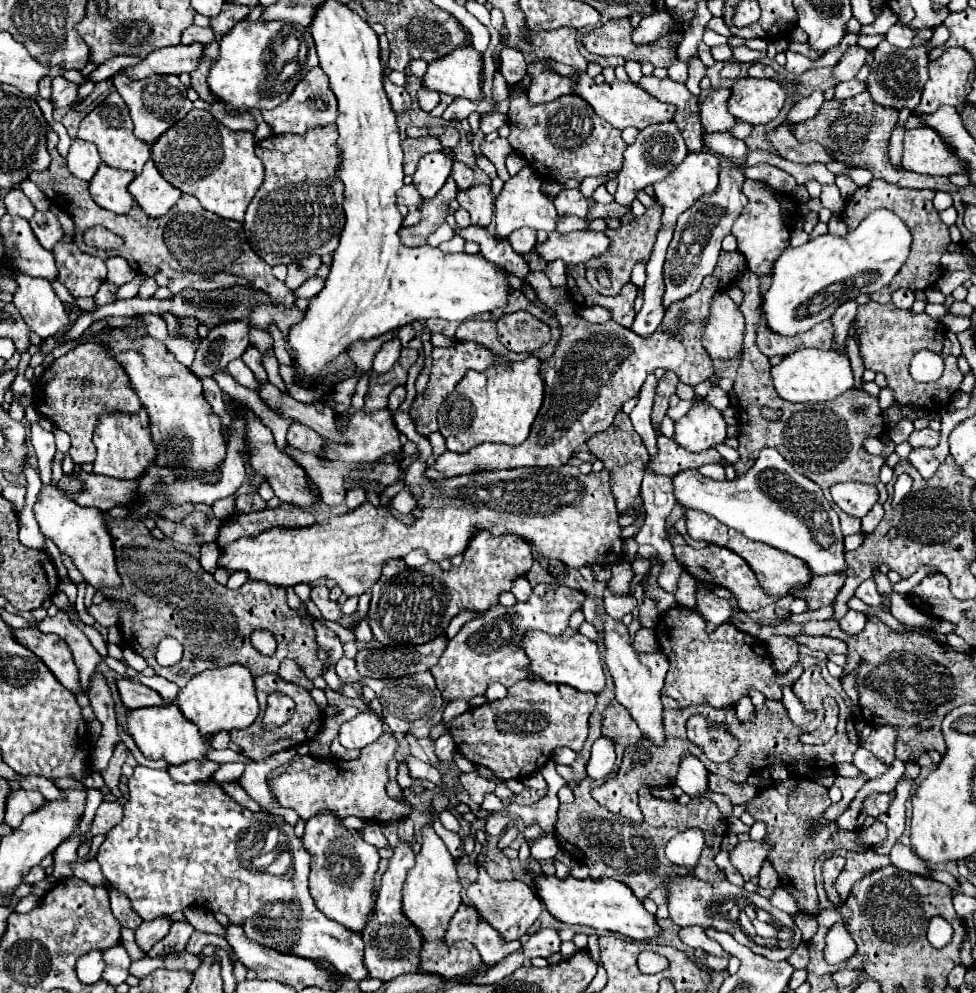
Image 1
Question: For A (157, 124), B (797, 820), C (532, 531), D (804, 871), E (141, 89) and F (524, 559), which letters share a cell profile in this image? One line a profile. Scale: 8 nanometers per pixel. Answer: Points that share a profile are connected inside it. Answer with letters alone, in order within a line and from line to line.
A E
B D
C
F

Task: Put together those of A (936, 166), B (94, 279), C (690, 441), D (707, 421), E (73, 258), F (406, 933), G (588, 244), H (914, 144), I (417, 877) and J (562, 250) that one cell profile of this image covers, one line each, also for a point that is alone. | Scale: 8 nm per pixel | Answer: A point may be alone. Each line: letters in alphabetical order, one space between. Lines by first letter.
A H
B E
C D
F
G J
I

